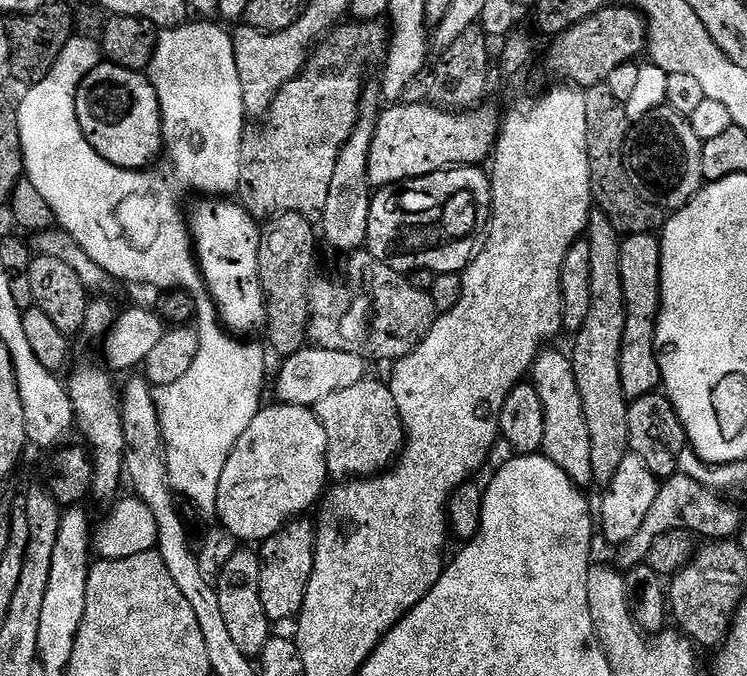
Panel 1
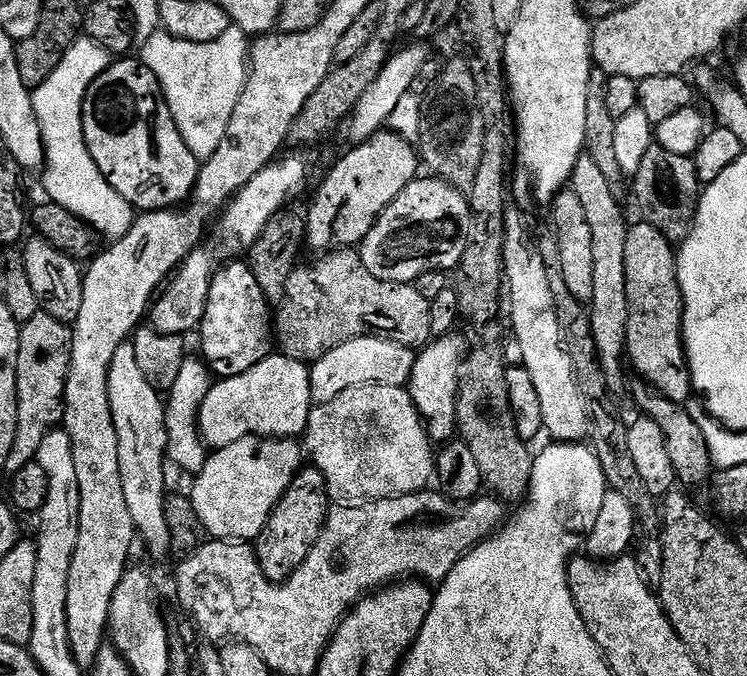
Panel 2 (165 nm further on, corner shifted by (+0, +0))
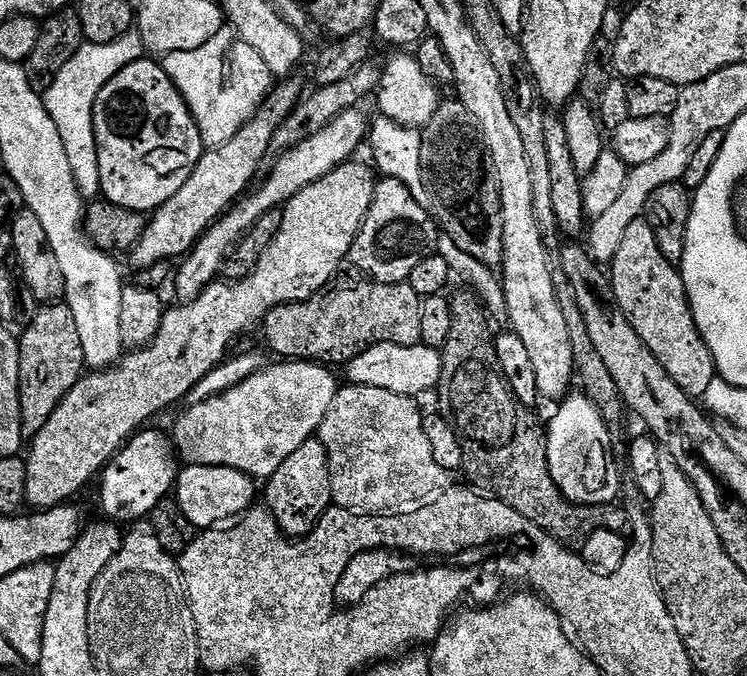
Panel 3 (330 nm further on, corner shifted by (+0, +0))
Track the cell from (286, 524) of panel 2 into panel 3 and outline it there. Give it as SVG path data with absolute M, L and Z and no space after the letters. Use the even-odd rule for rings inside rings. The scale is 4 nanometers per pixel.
M318 438L302 442L302 446L298 446L298 450L294 450L294 454L290 454L290 458L286 458L286 462L282 462L282 466L278 466L278 470L274 470L274 474L267 477L266 484L266 507L285 536L309 536L324 517L324 513L333 507L326 446Z

